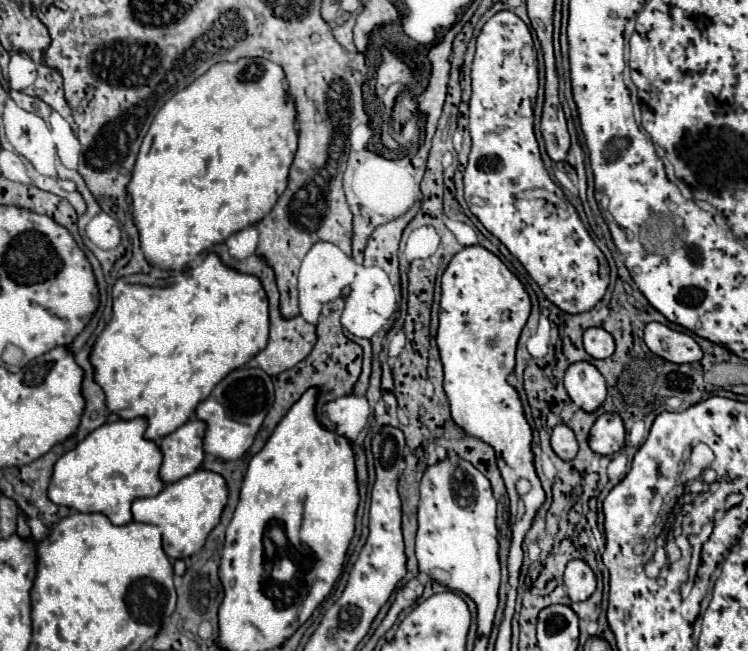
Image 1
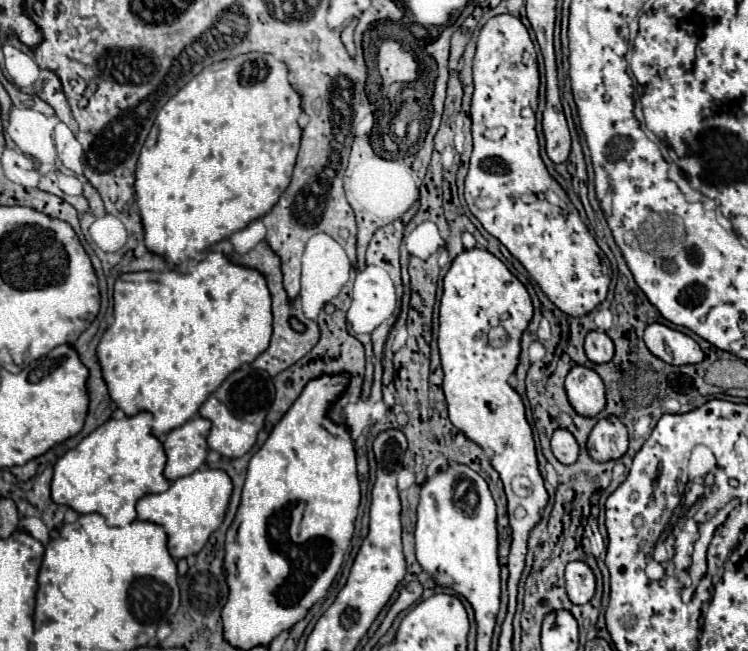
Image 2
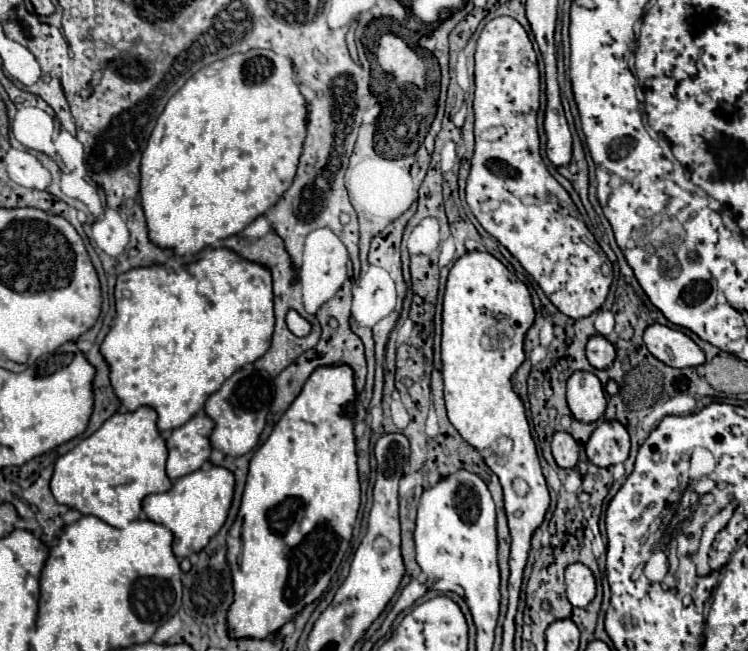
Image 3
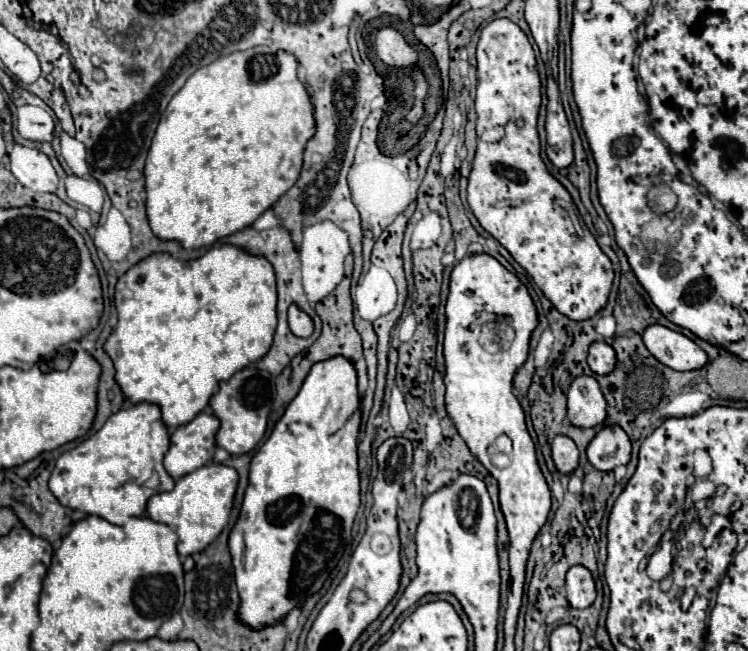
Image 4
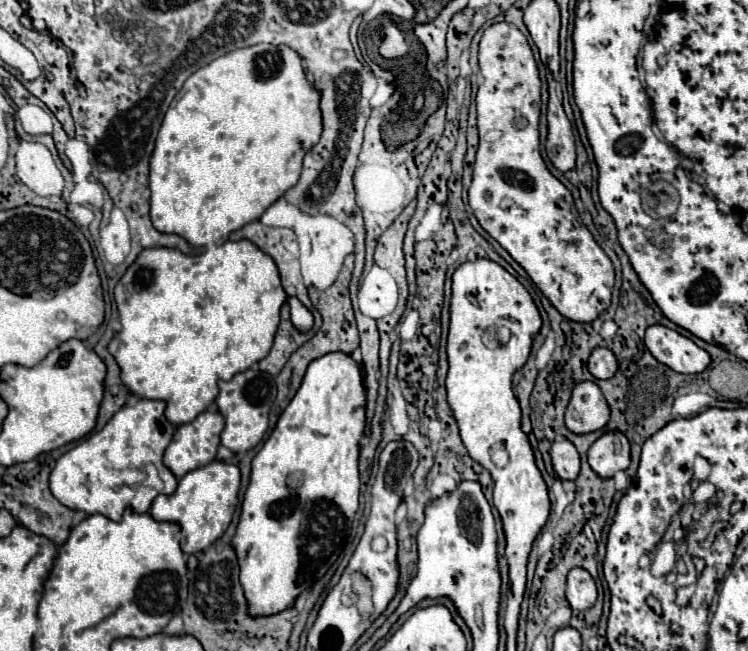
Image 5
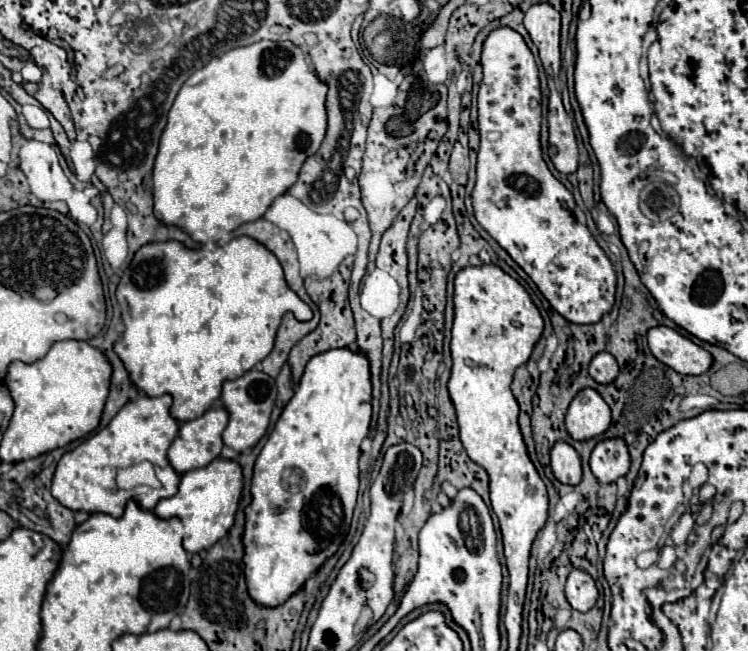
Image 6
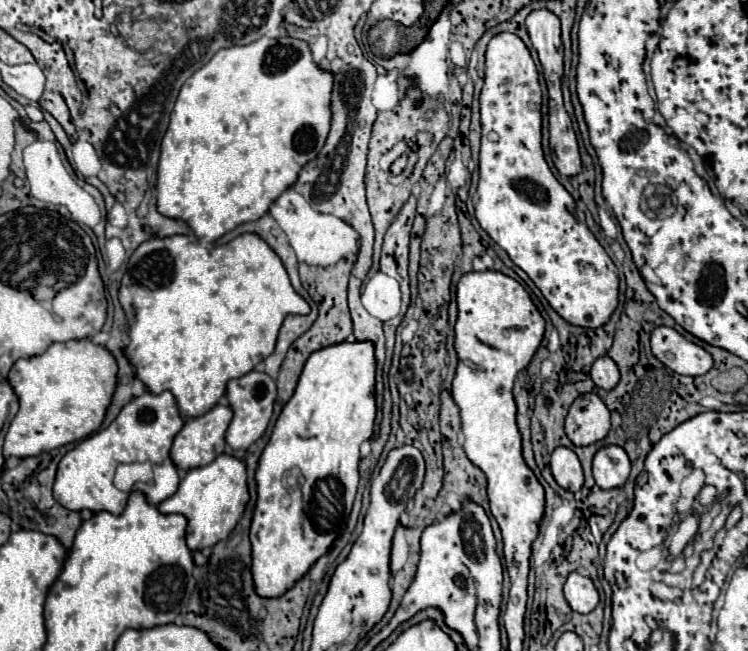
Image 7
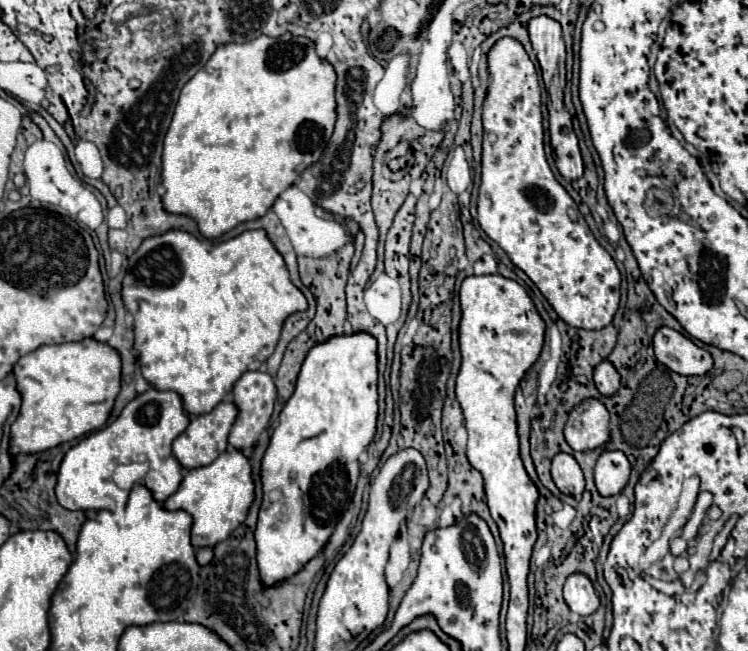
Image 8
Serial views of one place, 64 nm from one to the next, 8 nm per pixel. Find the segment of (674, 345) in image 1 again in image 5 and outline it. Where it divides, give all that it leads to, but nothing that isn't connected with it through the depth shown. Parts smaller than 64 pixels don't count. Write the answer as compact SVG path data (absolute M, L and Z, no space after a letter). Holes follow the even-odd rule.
M650 326L644 344L658 362L680 374L700 374L710 366L710 354L706 350L666 326Z

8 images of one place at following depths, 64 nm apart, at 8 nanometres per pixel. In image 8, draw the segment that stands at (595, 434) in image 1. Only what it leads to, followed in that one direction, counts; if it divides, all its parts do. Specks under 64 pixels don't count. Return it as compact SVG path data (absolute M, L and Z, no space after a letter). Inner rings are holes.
M602 452L594 468L596 488L602 496L618 496L630 478L630 462L622 452Z

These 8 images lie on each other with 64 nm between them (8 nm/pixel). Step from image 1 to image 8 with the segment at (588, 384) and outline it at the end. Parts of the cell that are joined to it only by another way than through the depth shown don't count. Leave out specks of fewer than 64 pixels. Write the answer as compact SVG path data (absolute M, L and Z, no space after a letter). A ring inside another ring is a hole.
M590 398L580 402L572 408L570 418L566 422L566 442L576 452L588 452L602 446L610 438L608 420L608 412L600 400Z

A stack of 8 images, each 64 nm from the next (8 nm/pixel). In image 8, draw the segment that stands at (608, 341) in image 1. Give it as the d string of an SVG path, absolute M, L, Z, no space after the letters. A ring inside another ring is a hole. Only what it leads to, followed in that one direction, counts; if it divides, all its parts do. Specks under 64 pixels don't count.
M604 360L594 370L594 384L602 396L614 396L620 388L620 374L608 360Z

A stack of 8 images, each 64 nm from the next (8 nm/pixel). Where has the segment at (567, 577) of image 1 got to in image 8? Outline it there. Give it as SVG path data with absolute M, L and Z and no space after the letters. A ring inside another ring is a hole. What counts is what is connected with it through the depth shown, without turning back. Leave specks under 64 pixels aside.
M584 574L568 576L568 580L564 584L564 600L570 606L570 610L580 616L590 616L600 606L600 598L598 598L590 578Z

